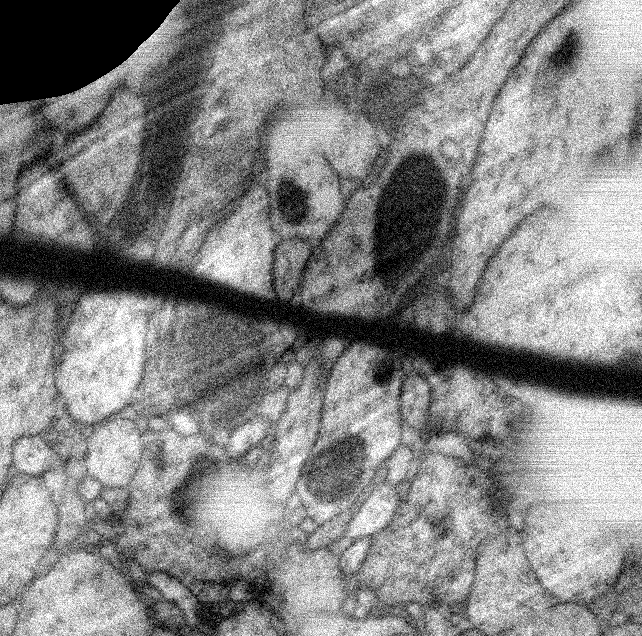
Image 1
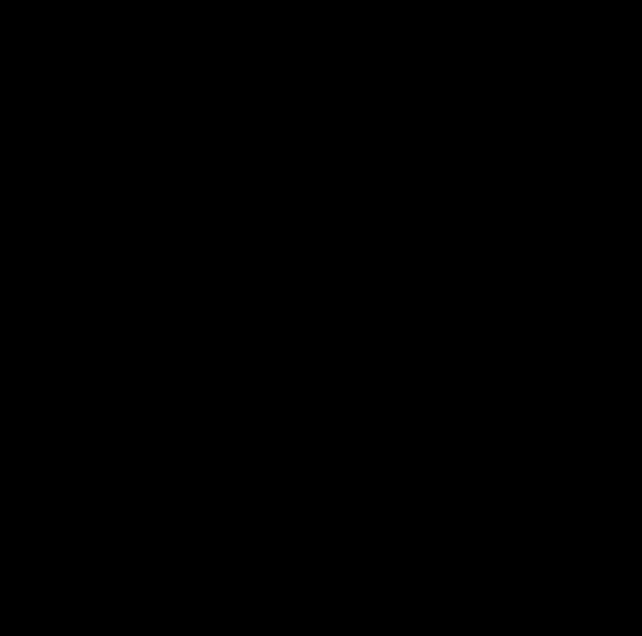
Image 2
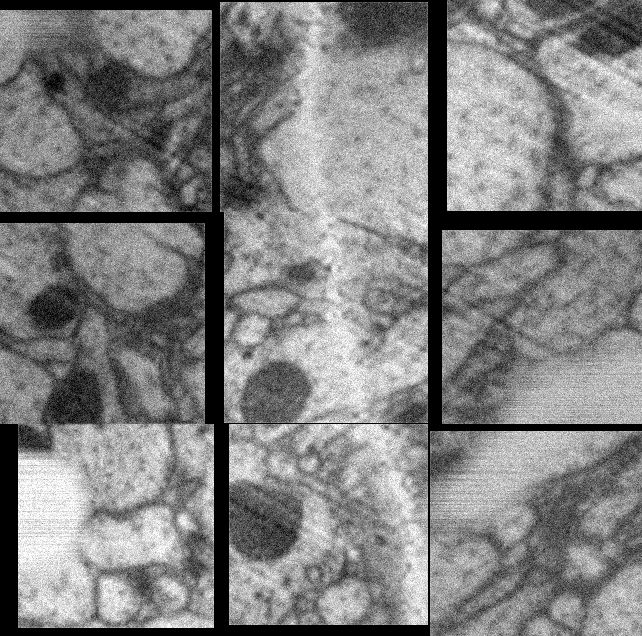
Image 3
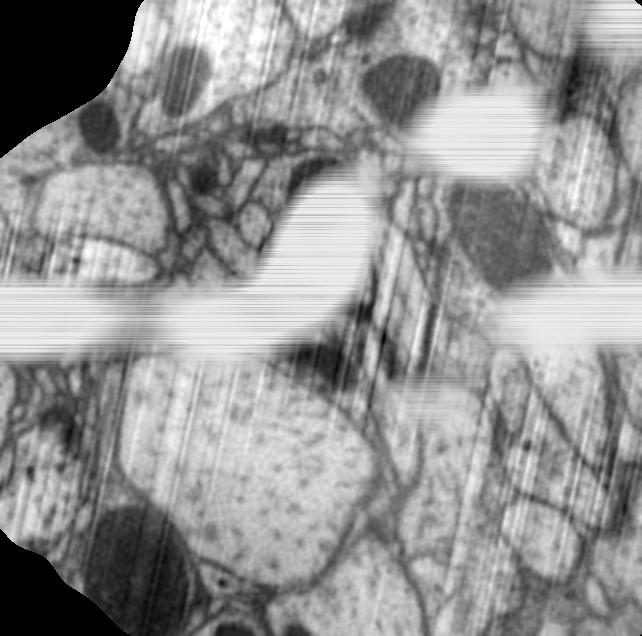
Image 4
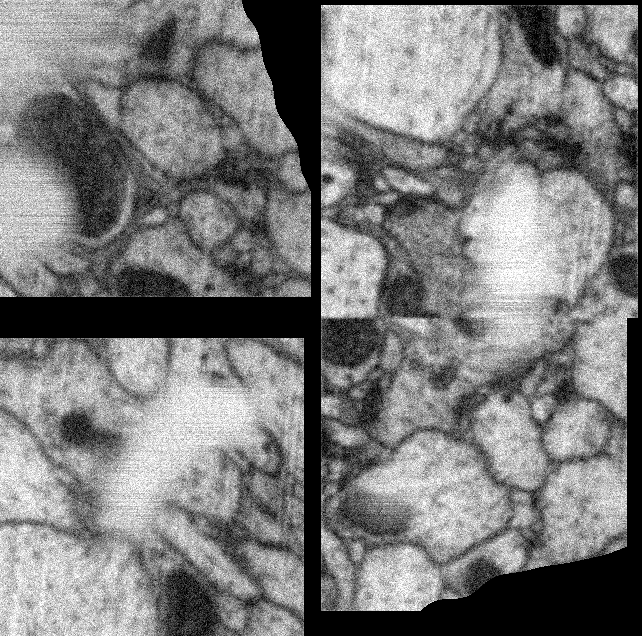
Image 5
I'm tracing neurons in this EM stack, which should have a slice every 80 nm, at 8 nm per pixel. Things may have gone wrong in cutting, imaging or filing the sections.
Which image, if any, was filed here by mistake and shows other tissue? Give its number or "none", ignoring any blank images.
none

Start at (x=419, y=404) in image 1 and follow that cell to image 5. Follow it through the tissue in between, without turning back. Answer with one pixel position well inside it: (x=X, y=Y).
(x=571, y=21)

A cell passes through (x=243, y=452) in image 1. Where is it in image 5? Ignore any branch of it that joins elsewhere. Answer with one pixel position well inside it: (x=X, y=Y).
(x=59, y=260)

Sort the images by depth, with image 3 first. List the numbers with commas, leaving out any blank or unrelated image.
3, 4, 5, 1

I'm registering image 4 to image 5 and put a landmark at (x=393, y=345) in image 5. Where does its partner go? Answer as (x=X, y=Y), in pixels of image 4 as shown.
(x=331, y=142)

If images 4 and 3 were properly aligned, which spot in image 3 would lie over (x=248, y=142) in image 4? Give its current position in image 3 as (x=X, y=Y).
(x=165, y=399)

